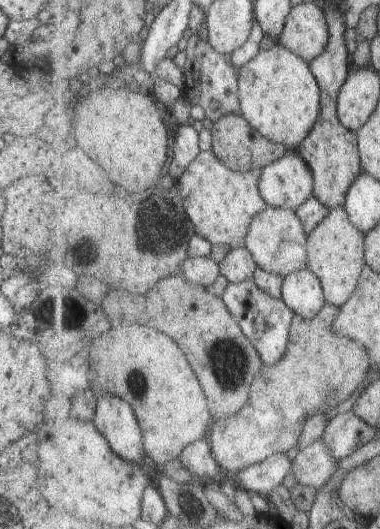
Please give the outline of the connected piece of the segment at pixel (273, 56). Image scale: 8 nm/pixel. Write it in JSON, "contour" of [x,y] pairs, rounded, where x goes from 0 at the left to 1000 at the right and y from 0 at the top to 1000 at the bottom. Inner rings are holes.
{"contour":[[[739,83],[713,95],[692,96],[671,113],[645,123],[632,159],[639,219],[647,219],[650,227],[658,227],[663,236],[703,261],[753,272],[768,282],[789,282],[850,219],[850,163],[842,161],[839,147],[821,130],[821,119]]]}

